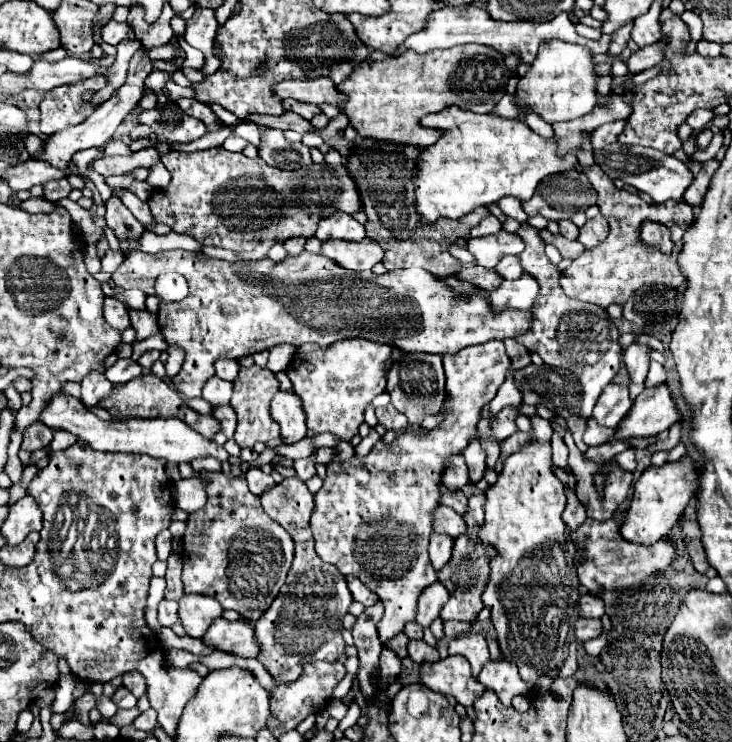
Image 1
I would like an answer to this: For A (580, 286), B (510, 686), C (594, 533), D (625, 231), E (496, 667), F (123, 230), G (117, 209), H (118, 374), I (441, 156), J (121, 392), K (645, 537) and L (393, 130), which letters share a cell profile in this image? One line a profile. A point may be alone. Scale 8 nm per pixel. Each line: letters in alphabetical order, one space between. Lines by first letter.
A D
B E
C
F G
H
I
J
K
L

